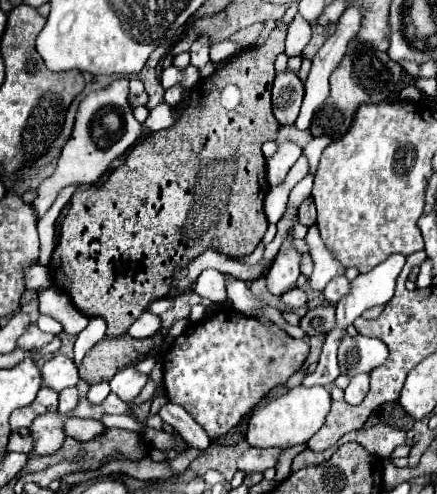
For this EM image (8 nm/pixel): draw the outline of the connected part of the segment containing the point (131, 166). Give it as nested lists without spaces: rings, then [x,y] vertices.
[[[282,23],[276,25],[276,29],[268,35],[268,39],[264,41],[264,45],[260,47],[250,47],[244,49],[240,53],[236,53],[232,59],[228,59],[222,67],[216,69],[216,73],[212,77],[202,77],[192,89],[190,95],[184,99],[182,109],[178,109],[176,113],[176,123],[164,131],[152,133],[150,137],[144,137],[140,143],[136,143],[132,147],[132,151],[128,153],[128,159],[122,167],[114,169],[102,185],[92,185],[92,187],[80,187],[76,189],[76,193],[70,199],[68,211],[60,223],[60,237],[58,237],[58,245],[52,253],[50,259],[50,277],[56,285],[60,285],[60,289],[64,293],[70,295],[74,307],[88,315],[88,317],[102,317],[108,323],[108,337],[118,337],[124,335],[126,329],[146,311],[146,307],[156,301],[162,299],[170,293],[172,287],[172,275],[174,271],[186,267],[192,259],[196,259],[200,253],[212,249],[212,251],[220,251],[228,257],[242,257],[242,255],[250,255],[256,245],[262,241],[266,229],[268,229],[268,221],[264,215],[264,197],[268,193],[268,181],[266,181],[266,159],[262,155],[262,143],[264,141],[272,141],[278,135],[280,123],[276,121],[276,117],[272,115],[272,103],[270,103],[270,91],[272,91],[272,83],[274,83],[274,61],[276,55],[284,51],[284,39],[286,39],[286,27]]]

